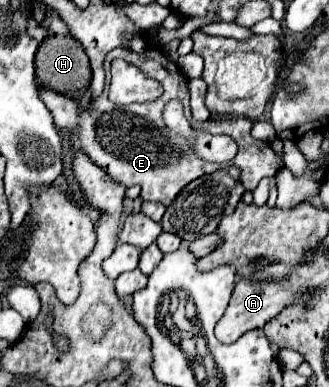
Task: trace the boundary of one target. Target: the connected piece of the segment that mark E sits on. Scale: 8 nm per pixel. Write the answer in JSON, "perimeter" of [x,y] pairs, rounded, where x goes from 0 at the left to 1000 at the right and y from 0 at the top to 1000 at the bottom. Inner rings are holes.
{"perimeter":[[[450,116],[438,142],[413,142],[407,132],[383,132],[374,124],[343,127],[322,142],[316,171],[328,171],[316,235],[261,282],[243,282],[231,271],[231,261],[219,261],[213,251],[201,251],[188,240],[170,240],[146,225],[122,225],[122,251],[128,251],[134,271],[146,276],[146,287],[158,292],[164,323],[225,344],[231,370],[237,370],[225,380],[255,385],[261,401],[274,401],[274,411],[286,421],[310,426],[310,437],[322,437],[328,452],[340,452],[340,463],[359,463],[359,473],[371,473],[377,483],[426,478],[432,483],[426,509],[438,519],[480,519],[480,525],[517,530],[529,519],[529,509],[578,468],[687,432],[681,421],[638,421],[638,416],[608,411],[596,401],[596,390],[565,370],[559,354],[523,349],[523,339],[505,328],[498,302],[492,302],[505,266],[523,256],[565,261],[565,256],[578,256],[578,240],[571,240],[571,204],[559,204],[559,194],[541,183],[535,168],[505,158],[498,137],[480,121]],[[353,150],[407,163],[438,194],[474,204],[498,225],[492,251],[474,256],[468,266],[395,271],[395,276],[371,276],[371,282],[337,266],[328,256],[337,204],[334,163]]]}

